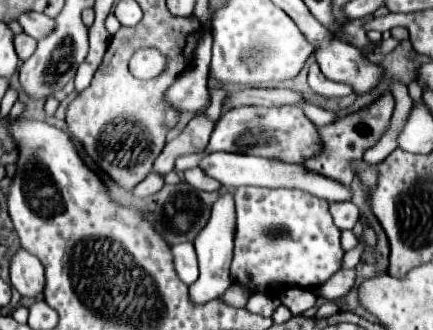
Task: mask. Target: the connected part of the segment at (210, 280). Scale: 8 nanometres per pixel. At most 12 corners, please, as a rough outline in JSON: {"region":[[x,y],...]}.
{"region":[[234,195],[212,205],[196,235],[200,277],[190,285],[196,303],[228,287],[234,241]]}

